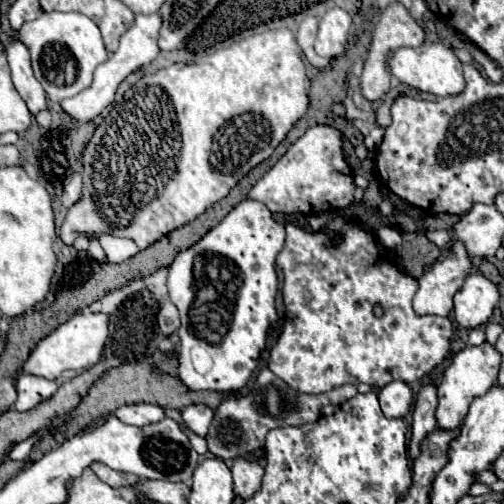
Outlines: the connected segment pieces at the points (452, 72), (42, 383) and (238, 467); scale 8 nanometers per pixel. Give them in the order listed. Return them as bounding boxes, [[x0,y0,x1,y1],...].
[[389,43,465,97],[15,373,57,411],[231,457,265,501]]

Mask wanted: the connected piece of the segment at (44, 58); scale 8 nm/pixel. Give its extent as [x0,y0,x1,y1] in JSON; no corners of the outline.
[17,13,107,103]

